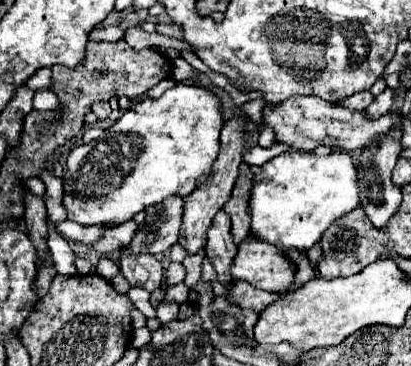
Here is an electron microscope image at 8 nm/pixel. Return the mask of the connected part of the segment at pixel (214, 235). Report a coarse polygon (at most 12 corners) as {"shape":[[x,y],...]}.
{"shape":[[219,211],[207,231],[207,259],[219,281],[229,285],[237,253],[231,219]]}

